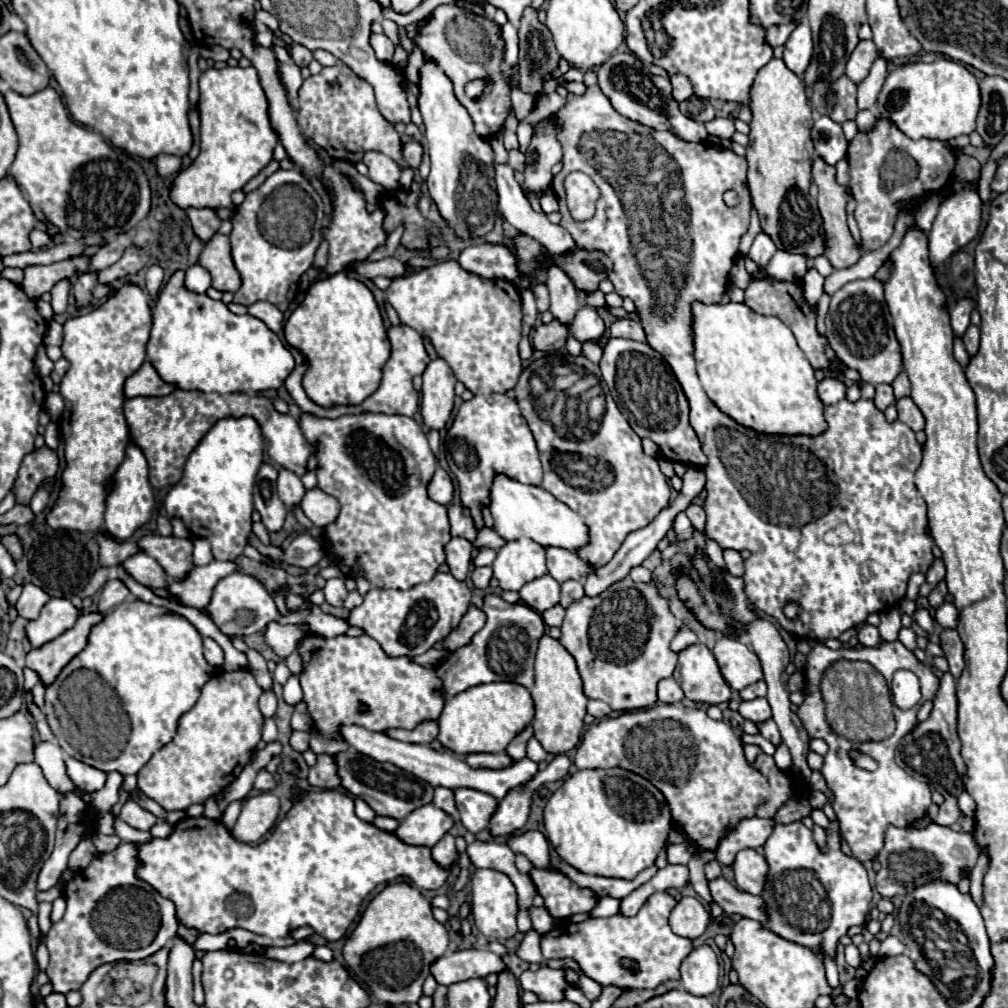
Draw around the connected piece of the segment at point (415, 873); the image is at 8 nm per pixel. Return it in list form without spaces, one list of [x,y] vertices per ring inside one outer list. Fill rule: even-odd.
[[[308,791],[276,825],[274,833],[258,845],[236,841],[222,821],[184,817],[166,839],[152,837],[148,843],[136,843],[136,849],[136,877],[176,905],[178,923],[210,935],[242,927],[276,939],[290,935],[290,931],[302,925],[310,925],[328,941],[338,941],[358,917],[362,901],[376,885],[402,877],[410,879],[418,889],[440,889],[448,877],[448,871],[430,859],[428,847],[406,845],[394,833],[360,821],[354,813],[354,799],[342,791]]]

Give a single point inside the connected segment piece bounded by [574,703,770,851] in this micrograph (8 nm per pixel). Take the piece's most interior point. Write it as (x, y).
(699, 765)

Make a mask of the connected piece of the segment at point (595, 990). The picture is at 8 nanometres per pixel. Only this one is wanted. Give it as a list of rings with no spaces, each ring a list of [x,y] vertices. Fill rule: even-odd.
[[[578,971],[578,975],[580,975],[580,991],[582,991],[590,1001],[594,1001],[594,999],[600,995],[602,987],[600,987],[598,983],[594,983],[592,979],[586,979],[586,975],[582,975],[582,971]]]

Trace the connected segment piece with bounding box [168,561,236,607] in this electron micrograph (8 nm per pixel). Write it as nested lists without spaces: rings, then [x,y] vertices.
[[[212,561],[206,567],[194,567],[184,581],[170,579],[170,593],[180,595],[184,605],[188,607],[206,607],[212,599],[212,591],[216,583],[236,571],[234,563],[226,561]]]

